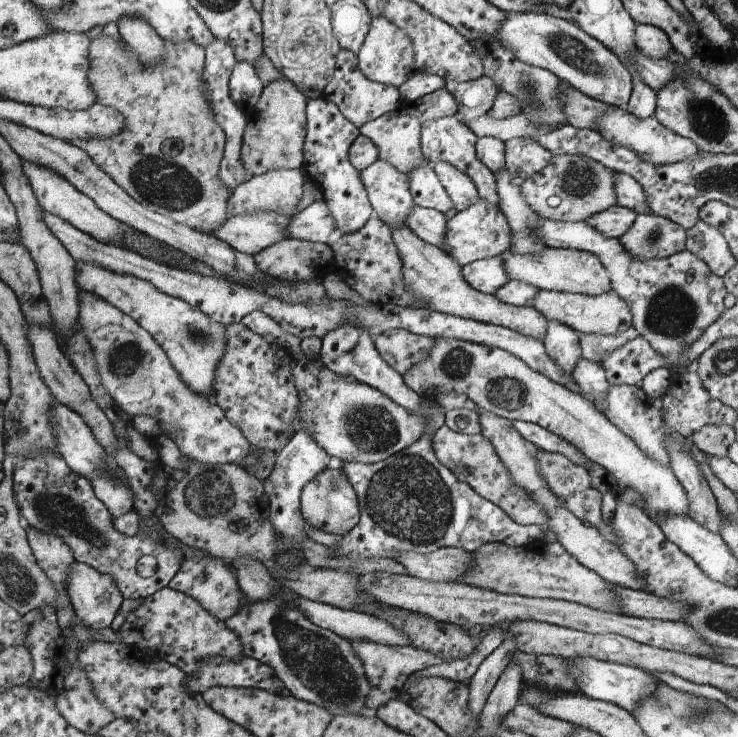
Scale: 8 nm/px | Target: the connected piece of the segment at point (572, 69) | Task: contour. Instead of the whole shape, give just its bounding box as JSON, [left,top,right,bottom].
[500,13,634,110]

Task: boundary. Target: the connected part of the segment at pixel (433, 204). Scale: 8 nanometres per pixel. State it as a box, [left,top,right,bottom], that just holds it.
[408,157,453,213]

